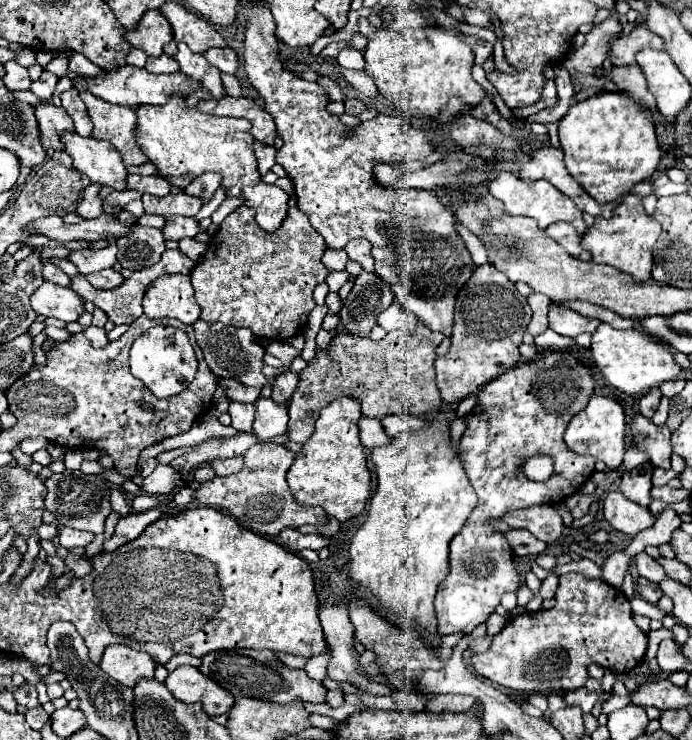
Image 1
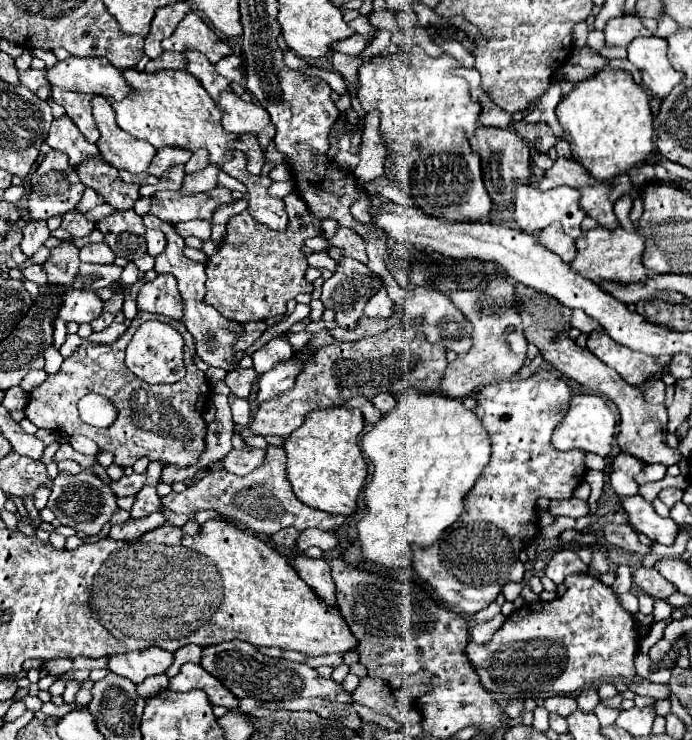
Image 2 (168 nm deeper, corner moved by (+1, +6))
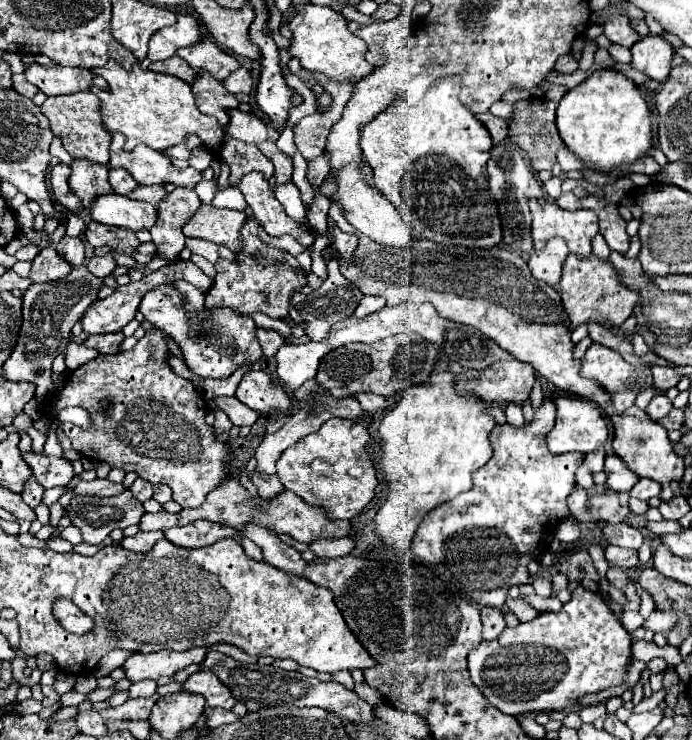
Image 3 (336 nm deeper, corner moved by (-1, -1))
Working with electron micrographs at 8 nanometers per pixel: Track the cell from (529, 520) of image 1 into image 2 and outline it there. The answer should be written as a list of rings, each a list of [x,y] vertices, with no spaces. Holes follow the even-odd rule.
[[[570,497],[570,499],[553,500],[548,507],[548,511],[554,515],[554,517],[560,517],[560,515],[568,515],[568,517],[582,517],[588,513],[588,503],[578,499],[578,497]]]

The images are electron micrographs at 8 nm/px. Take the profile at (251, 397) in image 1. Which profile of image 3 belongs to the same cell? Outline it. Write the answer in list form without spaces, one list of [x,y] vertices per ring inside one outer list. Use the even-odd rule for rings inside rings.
[[[250,370],[244,374],[236,390],[236,398],[260,414],[270,412],[270,416],[278,416],[292,412],[290,394],[284,390],[284,386],[274,384],[262,370]]]

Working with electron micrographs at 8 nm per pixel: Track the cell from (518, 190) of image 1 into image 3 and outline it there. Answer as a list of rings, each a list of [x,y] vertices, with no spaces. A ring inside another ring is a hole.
[[[530,200],[534,216],[532,238],[534,248],[540,250],[550,238],[564,238],[570,252],[576,256],[592,254],[592,238],[598,234],[598,216],[592,210],[566,212],[554,202]]]

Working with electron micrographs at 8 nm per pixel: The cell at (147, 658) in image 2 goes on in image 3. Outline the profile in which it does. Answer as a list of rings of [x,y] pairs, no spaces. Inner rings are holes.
[[[190,648],[184,652],[172,652],[172,650],[160,650],[152,654],[132,654],[124,668],[126,678],[132,682],[140,682],[146,678],[158,680],[160,676],[174,676],[176,672],[184,670],[190,664],[202,664],[206,658],[206,648]]]

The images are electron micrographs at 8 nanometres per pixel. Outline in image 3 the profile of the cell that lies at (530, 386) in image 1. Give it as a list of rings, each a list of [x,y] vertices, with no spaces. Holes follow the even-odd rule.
[[[544,400],[542,406],[534,414],[534,422],[522,428],[512,428],[510,424],[496,426],[490,444],[494,448],[494,456],[486,466],[474,472],[474,486],[468,492],[440,504],[432,512],[428,512],[418,526],[418,532],[412,542],[414,554],[434,572],[450,574],[452,584],[460,584],[462,590],[468,590],[468,596],[480,606],[504,606],[506,592],[510,586],[520,586],[530,582],[528,564],[542,554],[554,540],[554,532],[560,520],[570,516],[566,506],[568,494],[574,490],[574,474],[582,464],[584,455],[570,452],[561,455],[552,454],[546,448],[546,434],[552,430],[556,418],[556,408],[550,400]]]

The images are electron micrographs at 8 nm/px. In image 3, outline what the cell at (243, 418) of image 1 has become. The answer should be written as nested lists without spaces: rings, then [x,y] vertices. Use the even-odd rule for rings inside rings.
[[[234,396],[232,398],[216,398],[214,402],[216,402],[218,410],[228,414],[228,418],[230,418],[230,422],[234,426],[252,426],[258,420],[258,416],[260,416],[258,412],[250,410],[246,404],[242,404]]]

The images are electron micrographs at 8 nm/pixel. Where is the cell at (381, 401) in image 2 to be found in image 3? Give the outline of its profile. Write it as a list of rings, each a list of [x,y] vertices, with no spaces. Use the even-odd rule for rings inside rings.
[[[358,392],[354,398],[360,402],[362,410],[368,412],[368,414],[376,414],[376,412],[388,408],[386,400],[382,396],[378,396],[378,394],[372,394],[372,392]]]

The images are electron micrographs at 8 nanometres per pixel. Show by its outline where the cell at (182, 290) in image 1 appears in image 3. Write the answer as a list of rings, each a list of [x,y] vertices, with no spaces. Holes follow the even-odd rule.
[[[162,284],[146,292],[140,302],[140,312],[152,326],[160,328],[180,346],[186,366],[196,376],[222,380],[232,376],[240,366],[256,364],[262,360],[262,348],[254,336],[256,324],[252,322],[252,318],[244,318],[228,307],[205,309],[205,312],[197,315],[187,312],[184,308],[184,296],[172,284]]]

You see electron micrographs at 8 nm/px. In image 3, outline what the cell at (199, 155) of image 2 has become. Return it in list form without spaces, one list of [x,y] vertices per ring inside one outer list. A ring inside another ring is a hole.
[[[204,146],[194,148],[192,154],[190,154],[190,160],[188,160],[188,164],[190,164],[192,168],[196,168],[198,172],[204,172],[204,170],[210,166],[210,162],[212,162],[212,154],[210,154],[210,150],[204,148]]]

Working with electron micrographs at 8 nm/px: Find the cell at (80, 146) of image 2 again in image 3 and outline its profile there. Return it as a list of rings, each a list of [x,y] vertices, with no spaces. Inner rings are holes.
[[[72,160],[70,170],[70,188],[82,200],[86,210],[92,208],[92,202],[98,196],[114,192],[108,184],[108,166],[90,164],[88,160]]]

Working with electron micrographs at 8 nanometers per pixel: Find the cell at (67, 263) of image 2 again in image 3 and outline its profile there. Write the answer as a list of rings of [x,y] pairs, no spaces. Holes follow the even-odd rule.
[[[46,246],[40,250],[40,254],[32,260],[32,270],[30,270],[30,280],[32,282],[52,282],[52,280],[60,280],[62,276],[66,276],[72,270],[70,264],[66,264],[66,260],[62,260],[62,256],[58,256],[56,248]]]

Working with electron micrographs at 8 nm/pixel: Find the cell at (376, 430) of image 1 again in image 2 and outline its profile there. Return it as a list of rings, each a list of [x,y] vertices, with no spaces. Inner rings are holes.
[[[364,397],[350,399],[350,401],[346,403],[346,407],[358,407],[358,409],[362,411],[362,415],[364,415],[364,423],[366,423],[366,425],[376,425],[376,423],[382,419],[382,413],[380,413],[374,405],[370,405],[370,401],[366,401]]]

